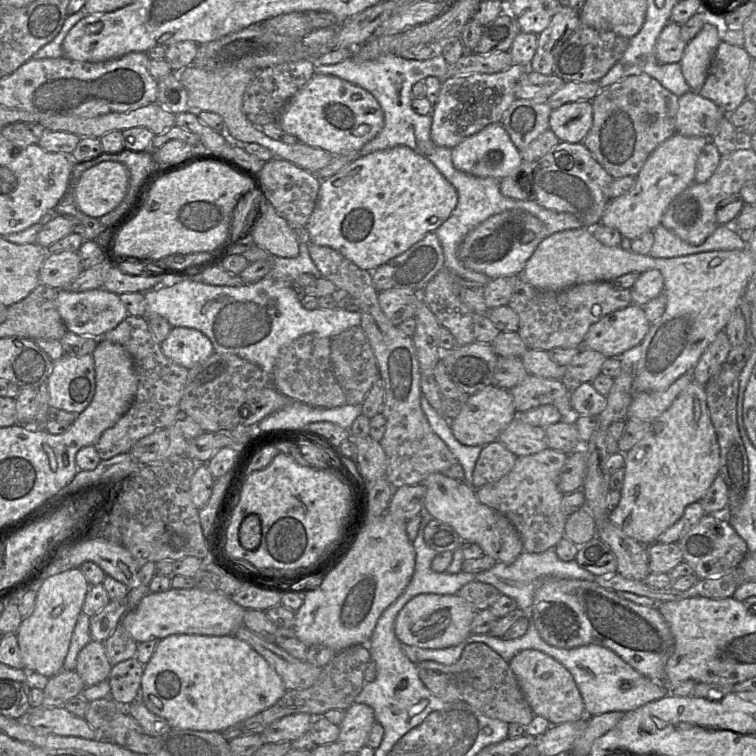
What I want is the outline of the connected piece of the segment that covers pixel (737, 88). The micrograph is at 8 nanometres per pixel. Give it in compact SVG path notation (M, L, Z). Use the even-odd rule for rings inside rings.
M719 43L699 95L715 103L725 115L730 115L747 98L746 85L750 76L752 58L743 46Z

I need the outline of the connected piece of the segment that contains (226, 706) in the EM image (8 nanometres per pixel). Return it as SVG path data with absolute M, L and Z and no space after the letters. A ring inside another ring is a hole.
M174 634L161 639L150 659L144 666L144 672L140 686L138 700L154 714L165 718L171 728L192 729L205 732L221 732L243 720L246 720L265 709L273 706L286 692L283 680L275 669L247 642L238 639L234 635L208 636L195 634Z

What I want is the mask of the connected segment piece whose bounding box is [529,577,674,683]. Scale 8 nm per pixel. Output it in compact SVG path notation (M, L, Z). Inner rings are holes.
M549 577L534 594L530 618L541 638L551 646L571 649L594 644L610 649L643 676L664 683L665 666L673 653L674 639L667 622L656 607L635 604L617 595L616 591L599 586L595 581Z

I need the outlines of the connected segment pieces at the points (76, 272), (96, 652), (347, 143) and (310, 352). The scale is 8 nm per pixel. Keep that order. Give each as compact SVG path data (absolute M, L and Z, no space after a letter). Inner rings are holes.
M62 251L48 253L41 266L40 283L55 289L62 289L82 273L82 265L78 252Z
M91 640L79 652L75 670L85 687L90 687L109 679L112 667L105 653L104 642Z
M314 74L288 101L279 115L277 124L301 143L340 155L360 150L372 140L383 128L384 114L378 101L365 89L335 76Z
M308 333L285 346L274 364L272 386L289 399L311 406L331 409L347 404L345 393L332 371L331 341L332 338Z

